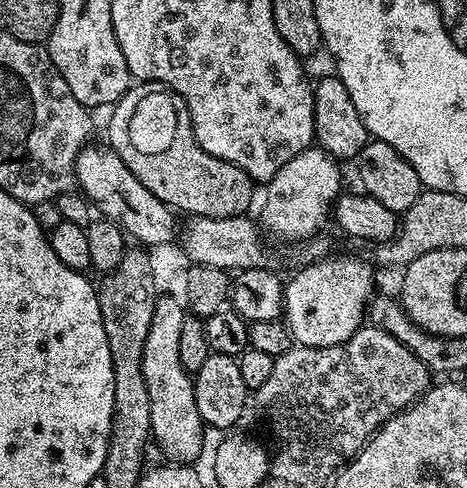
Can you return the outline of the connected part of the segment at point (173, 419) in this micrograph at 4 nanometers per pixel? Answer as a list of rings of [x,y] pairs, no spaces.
[[[157,296],[154,319],[146,335],[146,347],[142,351],[142,375],[146,375],[146,391],[150,391],[151,440],[165,453],[172,463],[192,463],[204,445],[206,426],[198,413],[194,399],[193,378],[185,369],[178,351],[178,335],[182,335],[182,323],[186,309],[172,297]]]

